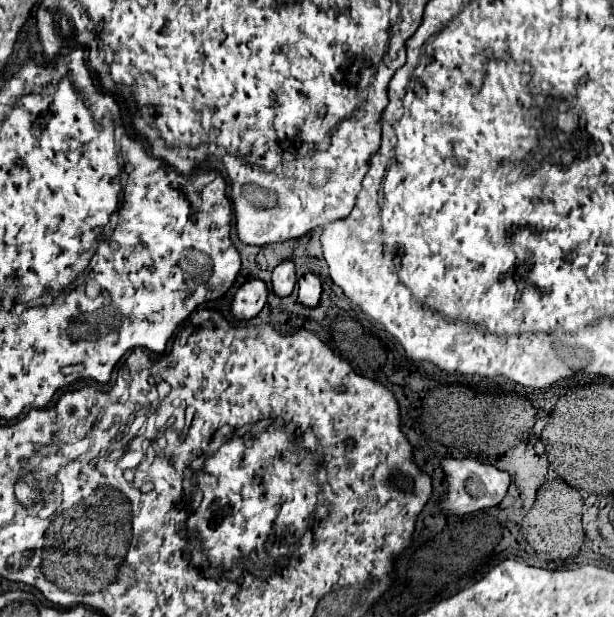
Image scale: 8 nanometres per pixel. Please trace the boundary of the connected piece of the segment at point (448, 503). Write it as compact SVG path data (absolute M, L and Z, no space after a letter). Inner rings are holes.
M447 458L441 462L445 474L447 474L447 494L443 498L443 510L451 512L451 514L467 514L467 512L477 512L481 508L491 508L497 506L509 488L509 474L501 472L489 464L483 464L479 460L473 458L465 458L465 460L455 460L455 458Z

